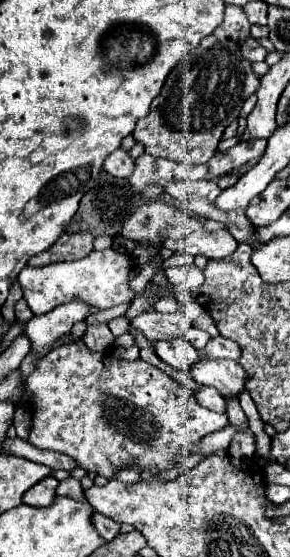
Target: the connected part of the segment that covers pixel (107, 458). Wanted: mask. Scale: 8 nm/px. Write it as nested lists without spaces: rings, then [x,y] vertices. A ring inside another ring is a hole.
[[[83,341],[65,343],[65,345],[55,347],[53,351],[49,351],[49,355],[45,355],[45,359],[41,359],[41,363],[37,365],[37,371],[33,371],[33,375],[29,375],[29,383],[25,385],[25,389],[33,393],[33,429],[29,433],[29,443],[35,445],[35,447],[41,447],[41,449],[53,449],[53,451],[65,453],[65,455],[73,457],[79,463],[79,467],[83,467],[85,471],[93,471],[93,473],[97,471],[97,475],[101,475],[105,479],[111,479],[123,467],[139,467],[141,471],[157,467],[155,477],[159,477],[163,471],[167,471],[167,469],[175,467],[177,463],[181,463],[187,457],[187,453],[205,435],[209,435],[209,433],[213,433],[217,429],[223,429],[227,425],[227,415],[217,415],[217,413],[205,409],[203,405],[199,405],[197,397],[195,397],[195,393],[191,389],[179,385],[169,375],[165,375],[161,369],[157,369],[157,367],[153,367],[153,365],[149,365],[145,361],[121,361],[121,359],[115,359],[109,351],[103,351],[103,353],[89,351]]]

